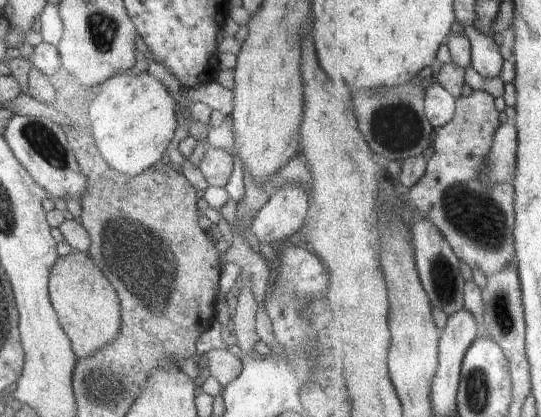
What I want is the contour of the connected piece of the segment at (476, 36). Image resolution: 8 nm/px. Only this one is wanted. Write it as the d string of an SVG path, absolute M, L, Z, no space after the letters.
M475 25L465 26L464 31L473 48L473 67L486 80L494 80L504 72L504 56L500 52L500 45L496 44L494 34L483 32Z

